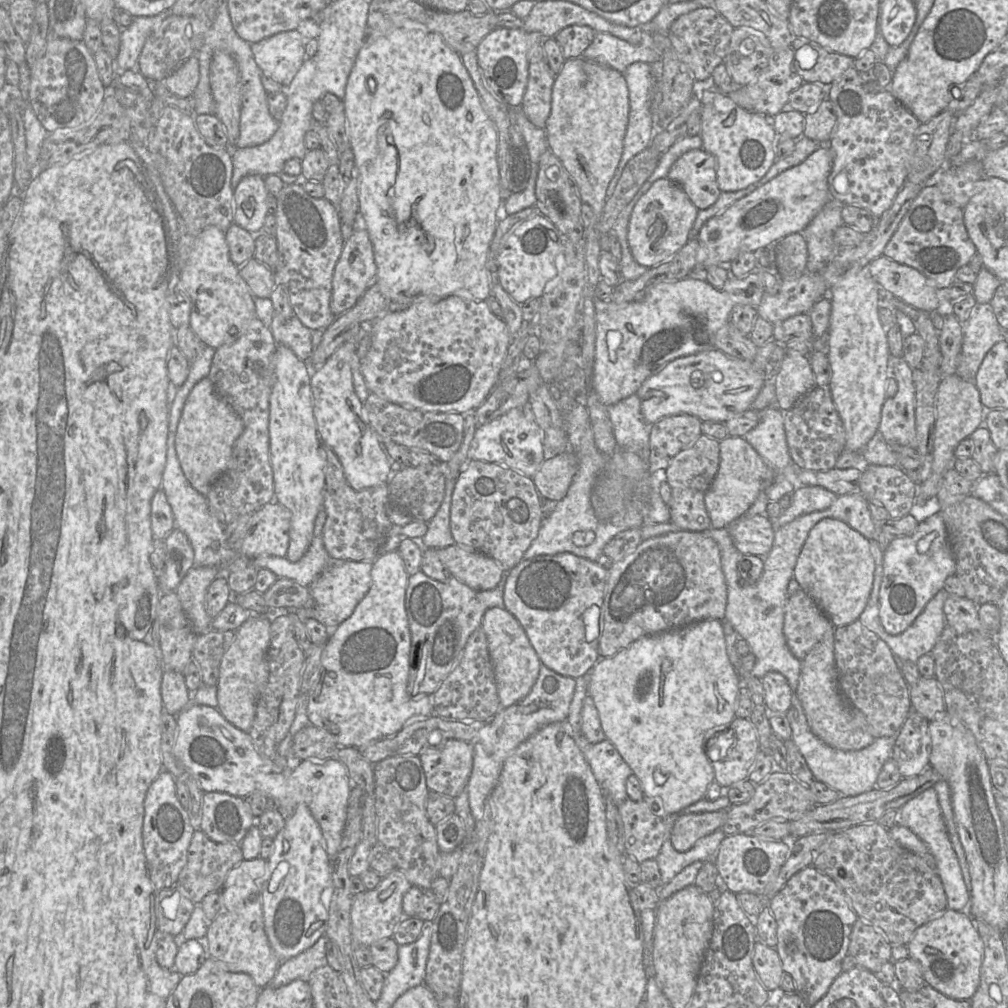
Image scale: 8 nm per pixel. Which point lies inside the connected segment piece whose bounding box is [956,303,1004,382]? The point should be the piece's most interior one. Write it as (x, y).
(981, 331)

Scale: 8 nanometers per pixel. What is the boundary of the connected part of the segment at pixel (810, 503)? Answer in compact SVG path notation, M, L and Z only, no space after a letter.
M797 486L791 494L791 504L778 518L772 518L772 525L777 530L801 515L826 509L836 498L835 493L821 486Z

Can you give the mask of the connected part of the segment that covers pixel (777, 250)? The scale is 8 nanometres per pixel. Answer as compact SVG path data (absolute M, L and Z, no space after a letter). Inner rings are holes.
M799 232L788 234L773 245L774 264L782 280L793 280L806 271L807 243Z

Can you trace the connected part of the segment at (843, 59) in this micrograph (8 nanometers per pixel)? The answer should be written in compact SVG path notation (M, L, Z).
M795 37L790 47L797 51L803 46L809 46L817 53L815 65L806 70L802 70L795 61L795 70L804 82L831 84L847 69L853 67L854 59L829 51L807 38Z

